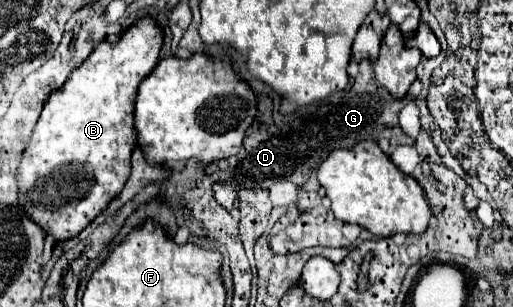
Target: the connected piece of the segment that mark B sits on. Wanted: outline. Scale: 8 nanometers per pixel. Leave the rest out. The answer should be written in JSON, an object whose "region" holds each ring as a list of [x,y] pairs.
{"region":[[[144,17],[132,23],[116,43],[102,41],[92,55],[82,63],[62,89],[54,91],[44,103],[42,115],[34,127],[30,143],[24,151],[22,163],[18,167],[20,185],[20,205],[28,217],[38,223],[46,233],[52,233],[56,241],[66,241],[76,237],[96,215],[100,215],[108,203],[122,191],[130,177],[130,155],[136,147],[134,129],[134,103],[136,91],[142,79],[156,67],[158,53],[164,41],[162,27]]]}

